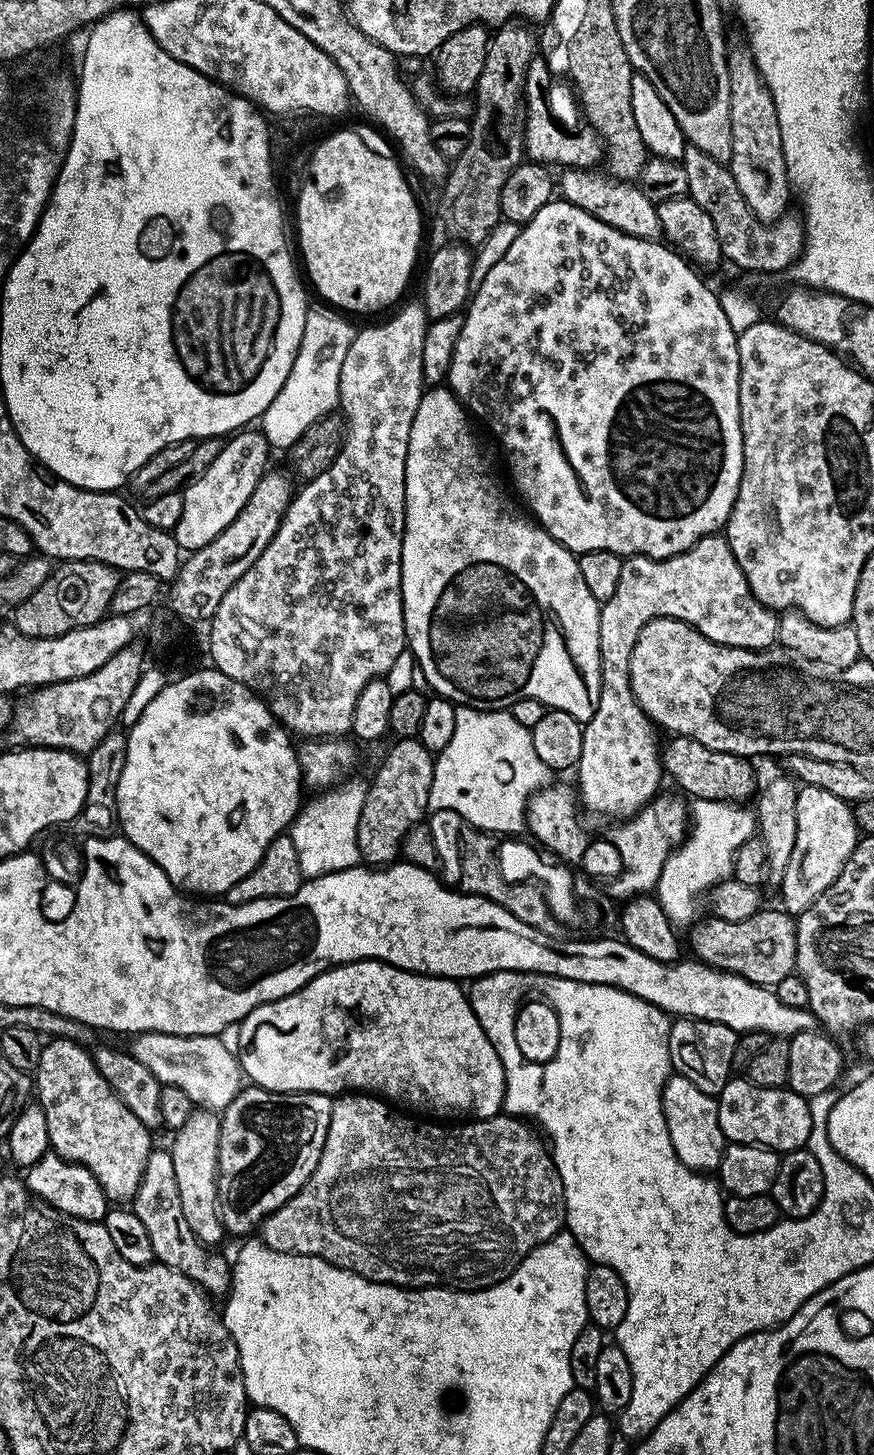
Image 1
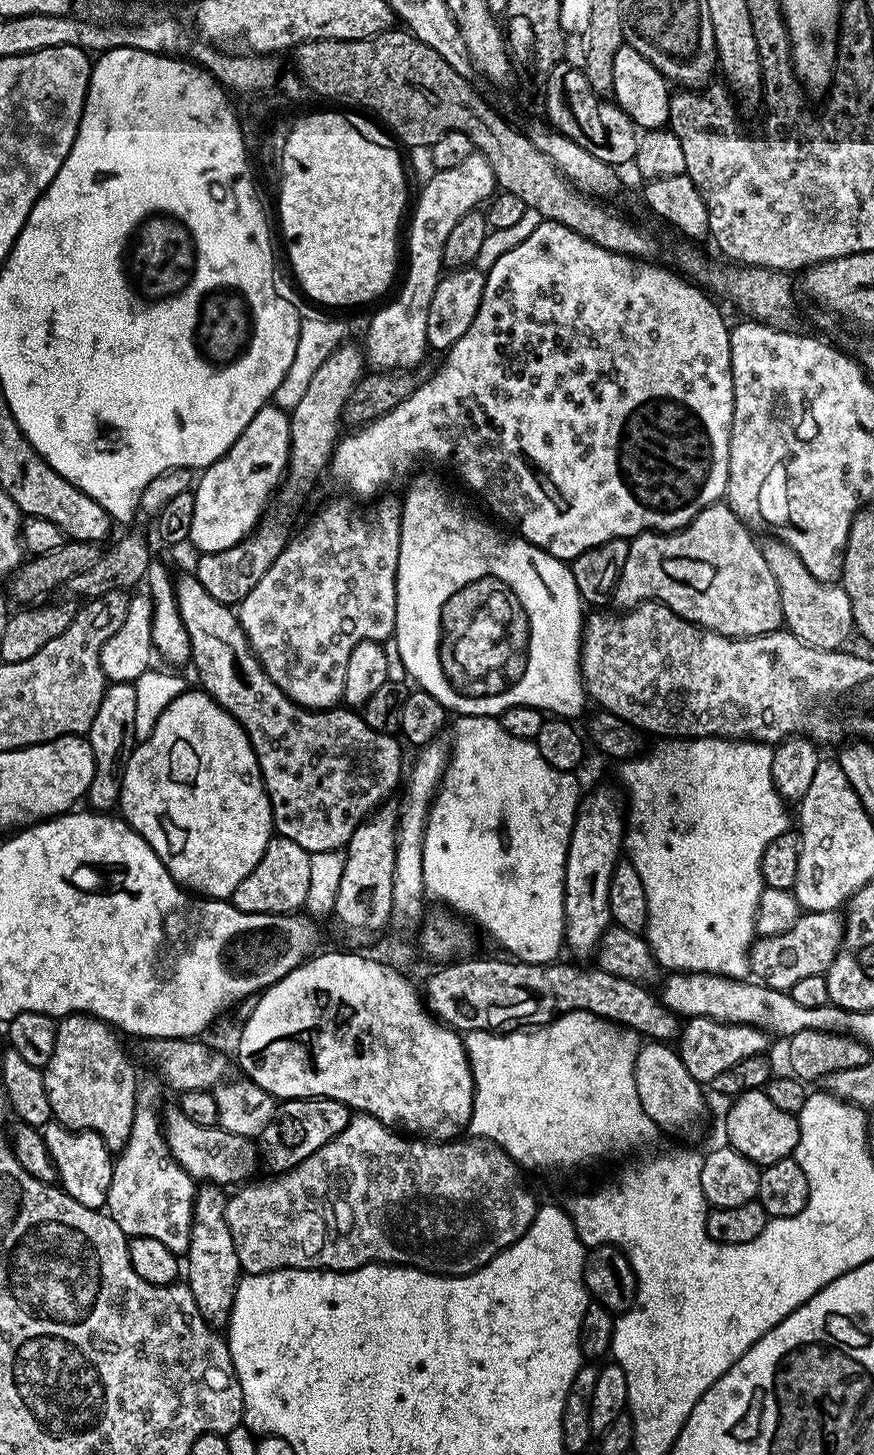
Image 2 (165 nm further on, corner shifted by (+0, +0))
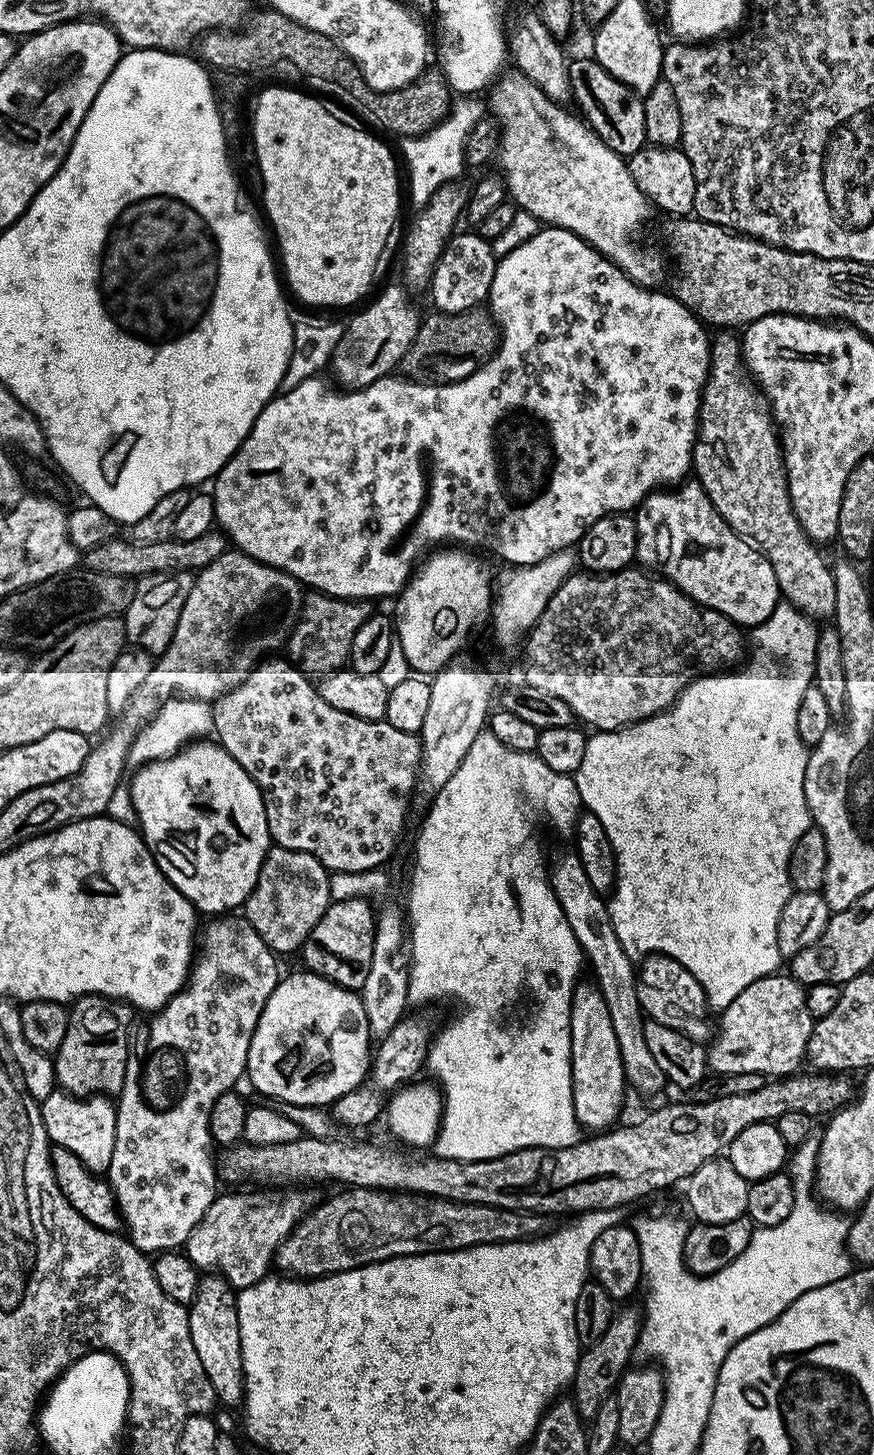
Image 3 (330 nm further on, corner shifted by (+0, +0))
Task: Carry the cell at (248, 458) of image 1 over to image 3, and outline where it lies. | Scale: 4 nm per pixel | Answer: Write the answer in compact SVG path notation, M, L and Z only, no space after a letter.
M544 226L544 227L541 227L541 228L540 228L540 229L539 229L539 230L537 230L537 232L535 232L535 233L534 233L534 235L532 235L532 236L531 236L531 237L530 237L530 239L528 239L528 240L527 240L527 241L526 241L526 242L522 242L522 243L521 243L521 244L520 244L520 245L519 245L519 246L517 246L517 247L516 247L516 248L515 248L515 249L514 249L514 250L510 250L510 254L506 254L506 255L505 255L505 256L502 256L502 257L499 257L499 259L497 259L497 262L496 262L496 269L495 269L495 270L494 270L494 282L493 282L493 283L492 283L492 291L491 291L491 293L490 293L490 311L491 311L491 314L492 314L492 316L493 316L493 317L494 317L494 318L495 318L495 320L496 320L496 323L497 323L497 325L498 325L498 327L499 327L499 330L500 330L500 346L499 346L499 348L497 348L497 349L496 349L496 352L495 352L495 354L494 354L494 355L492 355L492 358L491 358L491 360L489 360L489 361L488 361L488 363L486 363L486 364L484 364L484 365L482 365L482 367L481 367L481 368L480 368L480 369L478 369L478 370L477 370L477 371L476 371L476 372L468 372L468 373L467 373L467 375L465 375L465 376L464 376L464 377L463 377L463 378L462 378L462 379L461 379L461 380L459 380L459 381L458 381L458 382L454 382L454 383L453 383L453 384L418 384L418 383L416 383L416 381L415 381L415 380L410 380L410 379L407 379L407 378L401 378L401 377L400 377L400 376L399 376L399 375L396 375L396 374L389 374L389 375L386 375L386 376L383 376L383 377L382 377L382 378L378 378L378 382L374 382L374 383L373 383L373 384L371 384L371 385L370 385L370 386L366 386L366 387L365 387L365 388L354 388L354 389L351 389L351 390L341 390L341 389L340 389L340 388L339 388L339 387L336 387L336 386L331 386L331 387L332 387L332 388L328 388L328 384L327 384L327 382L326 382L326 381L324 381L324 379L325 379L325 377L324 377L324 376L323 376L323 375L319 375L319 376L311 376L311 377L310 377L310 378L306 378L306 382L298 382L298 386L294 386L294 390L290 390L290 391L289 391L289 392L280 392L280 393L279 393L279 394L277 394L277 395L275 395L275 396L273 396L273 397L272 397L272 399L271 399L271 400L269 400L269 401L268 401L268 405L267 405L267 406L266 406L266 407L264 407L264 408L263 408L263 409L262 409L262 410L261 410L261 412L260 412L260 413L259 413L259 414L258 414L258 418L257 418L257 419L256 419L256 421L255 421L255 422L254 422L254 426L253 426L253 427L252 427L252 428L251 428L251 430L250 430L250 431L249 431L249 432L248 432L248 433L247 433L247 434L246 434L246 438L245 438L245 439L244 439L244 440L243 440L243 441L242 441L242 443L240 443L240 445L239 445L239 446L238 446L238 450L237 450L237 451L236 451L236 453L235 453L235 454L233 454L233 455L232 455L232 457L230 457L230 459L228 459L228 461L226 461L226 463L224 463L224 465L222 465L222 466L221 466L221 467L220 467L220 471L219 471L219 472L217 472L217 473L216 473L216 475L215 475L215 477L214 477L214 483L213 483L213 484L212 484L212 485L211 485L211 487L212 487L212 486L213 486L213 488L212 488L212 489L210 489L210 495L211 495L211 497L212 497L212 501L213 501L213 502L214 502L214 510L215 510L215 511L216 511L216 524L217 524L217 525L218 525L218 528L219 528L219 531L221 531L221 532L223 532L223 533L224 533L224 535L225 535L225 537L227 537L227 539L228 539L228 540L229 540L229 541L231 541L231 543L232 543L232 540L233 540L233 542L234 542L234 543L236 543L236 544L233 544L233 545L235 545L235 547L236 547L236 548L237 548L237 549L239 549L239 551L241 551L241 552L244 552L244 553L246 553L246 554L247 554L247 555L248 555L248 556L249 556L249 557L250 557L250 558L254 558L254 559L255 559L255 560L257 560L257 561L258 561L258 562L262 562L262 563L263 563L263 564L269 564L269 565L270 565L270 566L274 566L274 567L275 567L275 568L277 568L277 569L278 569L278 570L282 570L282 571L283 571L283 572L285 572L285 573L286 573L286 574L290 574L290 575L291 575L291 576L293 576L293 577L294 577L294 579L295 579L295 580L298 580L298 581L300 581L300 583L301 583L301 585L304 585L304 586L307 586L307 587L308 587L308 584L309 584L309 586L310 586L310 587L309 587L309 589L312 589L312 590L315 590L315 591L318 591L318 592L323 592L323 593L324 593L324 595L326 595L326 596L336 596L336 597L337 597L337 598L339 598L339 600L358 600L358 601L361 601L361 602L373 602L373 601L372 601L372 600L380 600L380 599L382 599L382 598L383 598L383 596L392 596L392 597L391 597L391 598L396 598L396 597L399 597L399 595L400 595L400 593L401 593L401 592L403 592L403 591L404 591L404 587L406 587L406 586L407 586L407 584L408 584L408 581L409 581L409 580L411 580L411 578L412 578L412 574L413 574L413 572L415 572L415 571L416 571L416 569L417 569L417 567L418 567L418 562L420 562L420 561L423 561L423 560L424 560L424 559L425 559L425 557L427 557L427 556L428 556L428 555L429 555L429 553L431 553L431 552L432 552L432 551L433 551L433 550L436 550L436 549L439 549L439 548L440 548L440 547L441 547L441 546L444 546L444 545L447 545L447 544L448 544L448 543L449 543L449 542L455 542L455 543L456 543L456 544L457 544L457 545L460 545L460 546L471 546L471 547L472 547L472 548L473 548L473 549L476 549L476 548L485 548L485 550L486 550L486 551L488 551L488 552L493 552L493 554L494 554L494 555L496 555L496 556L501 556L501 558L502 558L502 559L504 559L504 560L505 560L505 562L506 562L506 563L508 563L508 566L523 566L523 565L525 565L525 564L537 564L537 563L538 563L538 562L542 562L542 558L546 558L546 557L547 557L547 556L549 556L549 555L550 555L550 554L554 554L554 553L555 553L555 552L562 552L562 551L565 551L565 550L568 550L568 549L571 549L571 548L572 548L572 547L573 547L573 546L576 546L576 545L579 545L579 542L580 542L580 539L581 539L581 538L582 538L582 534L583 534L583 533L584 533L584 532L585 532L585 530L586 530L586 529L588 529L588 528L589 528L589 527L590 527L590 526L594 526L594 522L595 522L595 521L596 521L596 520L597 520L597 519L598 519L598 518L602 518L602 517L603 517L603 516L609 516L609 515L610 515L610 514L611 514L611 512L627 512L627 513L631 513L631 512L632 512L632 511L633 511L633 509L635 509L635 508L636 508L636 507L637 507L637 506L639 506L639 504L640 504L640 503L642 503L642 501L644 501L644 500L645 500L645 498L646 498L646 497L648 497L648 496L649 496L649 495L650 495L650 494L651 494L651 493L652 493L652 492L655 492L655 491L657 491L657 490L664 490L664 489L667 489L667 488L668 488L668 487L669 487L669 486L676 486L676 485L679 485L679 484L680 484L680 483L681 483L681 481L683 481L683 480L684 480L684 479L685 479L685 477L687 477L687 476L684 476L684 475L686 475L686 474L687 474L687 472L688 472L688 475L689 475L689 473L691 473L691 472L692 472L692 471L693 471L693 467L692 467L692 448L693 448L693 446L695 446L695 444L696 444L696 425L697 425L697 424L699 424L699 422L700 422L700 399L701 399L701 398L702 398L702 394L703 394L703 393L704 393L704 387L705 387L705 386L706 386L706 382L707 382L707 381L708 381L708 371L709 371L709 370L710 370L710 354L711 354L711 353L712 353L712 340L711 340L711 339L710 339L710 335L709 335L709 336L708 336L708 332L709 332L709 329L708 329L708 328L707 328L707 327L705 327L705 325L704 325L704 324L703 324L703 323L702 323L702 321L701 321L701 319L700 319L700 317L699 317L699 315L697 315L697 313L696 313L696 312L695 312L695 311L693 311L693 309L691 309L691 308L689 308L689 307L688 307L688 305L687 305L687 304L684 304L684 303L682 303L682 301L681 301L681 300L677 300L677 299L676 299L676 297L675 297L675 295L672 295L672 294L669 294L669 293L668 293L668 296L667 296L667 294L666 294L666 293L664 293L664 292L660 292L660 291L664 291L664 290L649 290L649 289L647 289L647 288L642 288L642 287L640 287L640 285L638 285L638 284L636 284L636 283L635 283L635 282L633 282L633 280L631 280L631 279L630 279L630 277L629 277L629 276L627 276L627 275L626 275L626 274L625 274L625 273L624 273L624 272L623 272L623 270L622 270L622 269L620 269L620 268L619 268L619 266L618 266L618 265L616 265L616 264L612 264L612 263L611 263L611 262L610 262L610 261L608 261L608 257L607 257L607 256L603 256L603 255L602 255L602 254L601 254L601 252L596 252L596 251L594 251L594 249L592 249L592 248L591 248L591 246L590 246L590 245L589 245L589 244L587 244L587 243L586 243L586 242L585 242L585 240L583 240L583 239L582 239L582 238L578 238L578 237L577 237L577 236L576 236L576 235L574 235L574 233L572 233L572 232L571 232L571 231L570 231L570 230L566 230L566 229L565 229L565 228L553 228L553 227L551 227L551 226Z

